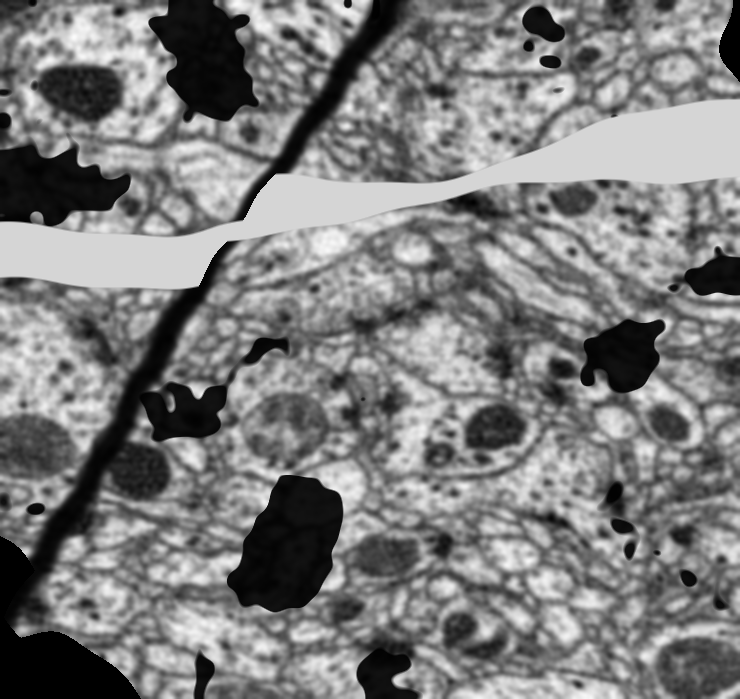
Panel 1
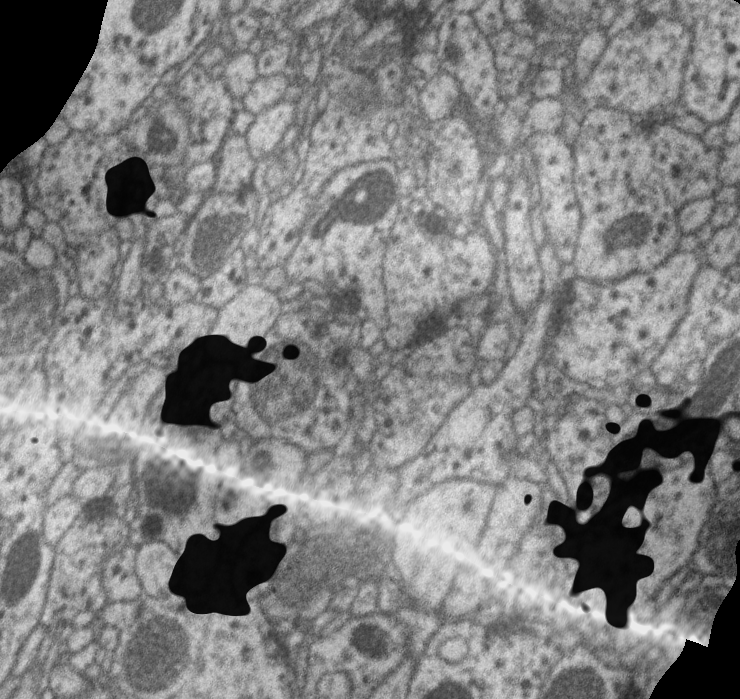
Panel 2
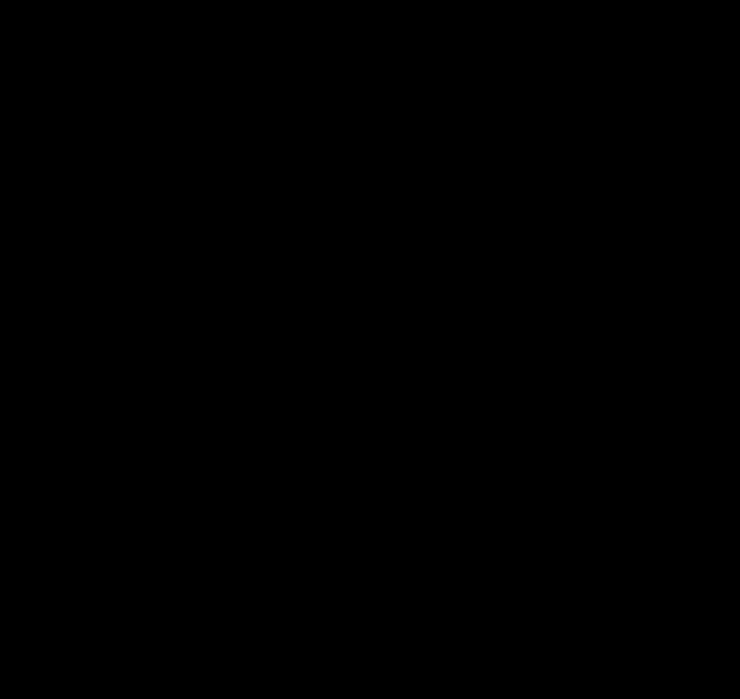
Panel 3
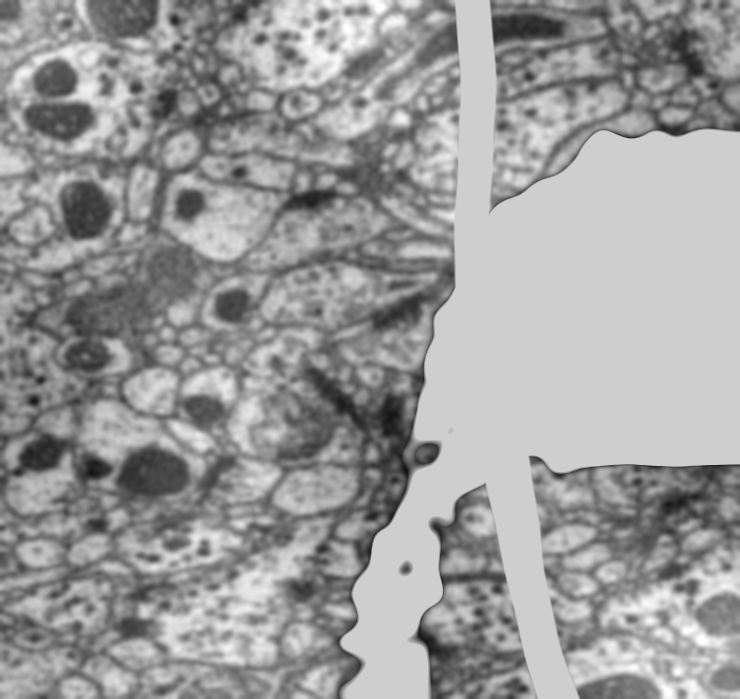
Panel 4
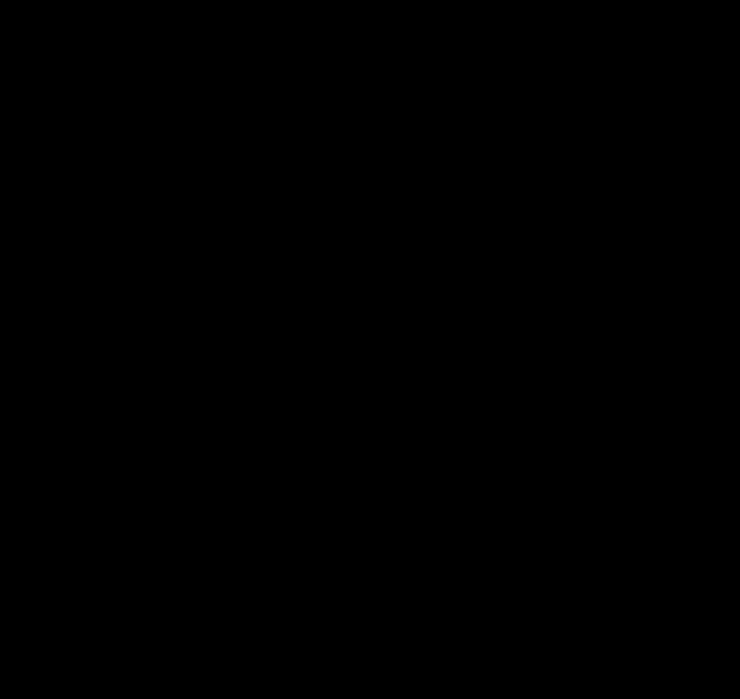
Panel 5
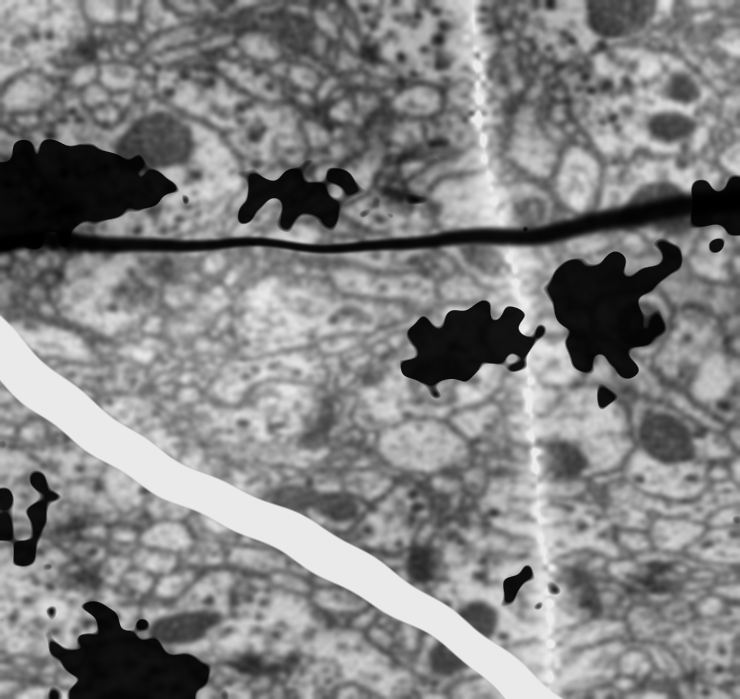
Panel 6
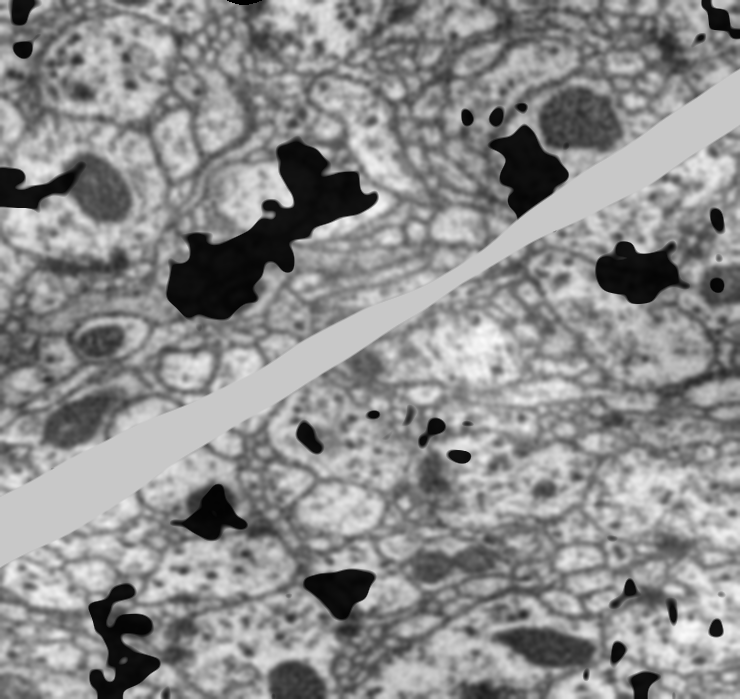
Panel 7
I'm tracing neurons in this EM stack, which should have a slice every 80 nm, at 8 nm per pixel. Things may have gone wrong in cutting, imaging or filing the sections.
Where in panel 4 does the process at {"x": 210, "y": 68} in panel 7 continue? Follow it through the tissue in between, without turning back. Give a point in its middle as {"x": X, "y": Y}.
{"x": 179, "y": 152}

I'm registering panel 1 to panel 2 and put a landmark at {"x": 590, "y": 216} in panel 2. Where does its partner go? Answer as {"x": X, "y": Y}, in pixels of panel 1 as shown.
{"x": 581, "y": 236}

